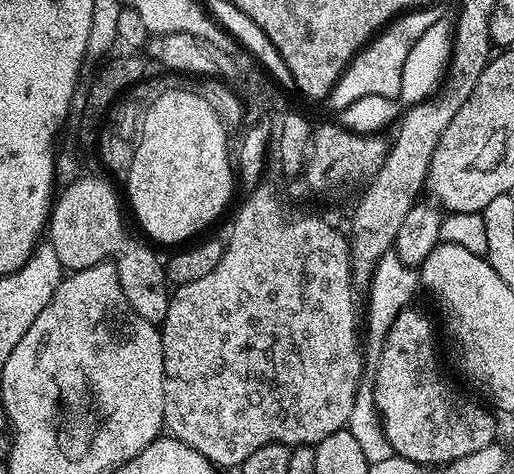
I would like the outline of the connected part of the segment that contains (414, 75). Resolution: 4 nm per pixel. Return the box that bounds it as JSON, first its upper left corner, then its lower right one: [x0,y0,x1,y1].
[338,18,454,135]

